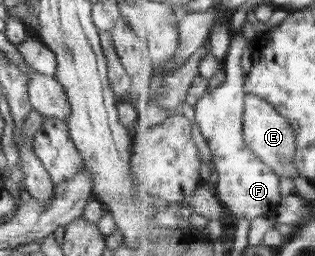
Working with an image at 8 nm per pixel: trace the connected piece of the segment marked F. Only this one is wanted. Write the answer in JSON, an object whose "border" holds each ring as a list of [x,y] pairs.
{"border":[[[233,36],[224,60],[224,67],[228,71],[228,79],[222,85],[204,93],[204,98],[198,105],[194,105],[195,121],[198,123],[202,135],[209,145],[212,162],[218,173],[218,182],[214,185],[216,194],[229,206],[237,219],[268,216],[275,218],[281,212],[285,190],[280,184],[281,175],[268,162],[264,161],[249,145],[245,134],[245,121],[248,113],[247,85],[249,74],[244,67],[244,53],[246,41],[241,36]]]}

